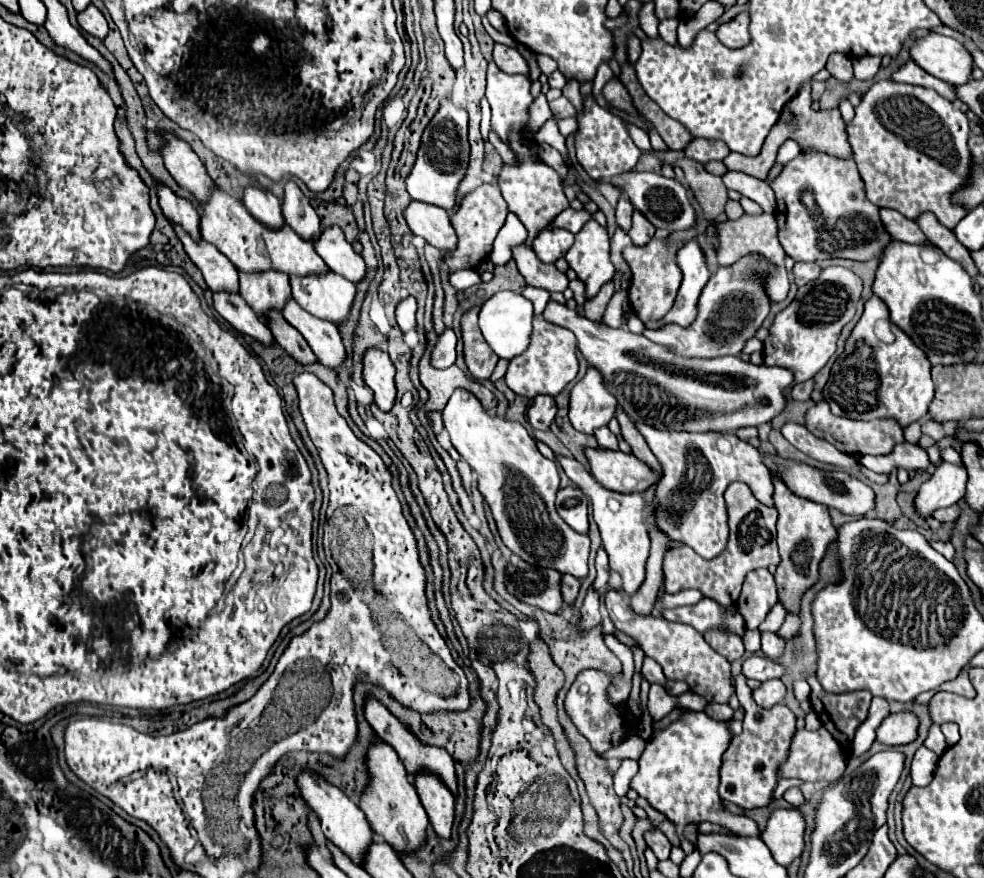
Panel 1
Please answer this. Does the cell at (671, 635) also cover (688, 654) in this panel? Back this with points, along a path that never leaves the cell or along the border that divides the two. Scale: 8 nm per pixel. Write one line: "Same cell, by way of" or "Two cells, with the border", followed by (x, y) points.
Same cell, by way of (689, 653)

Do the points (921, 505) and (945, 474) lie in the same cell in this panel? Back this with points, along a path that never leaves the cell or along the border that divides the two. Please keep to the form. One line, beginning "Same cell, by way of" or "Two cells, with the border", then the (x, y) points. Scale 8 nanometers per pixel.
Same cell, by way of (940, 493)

